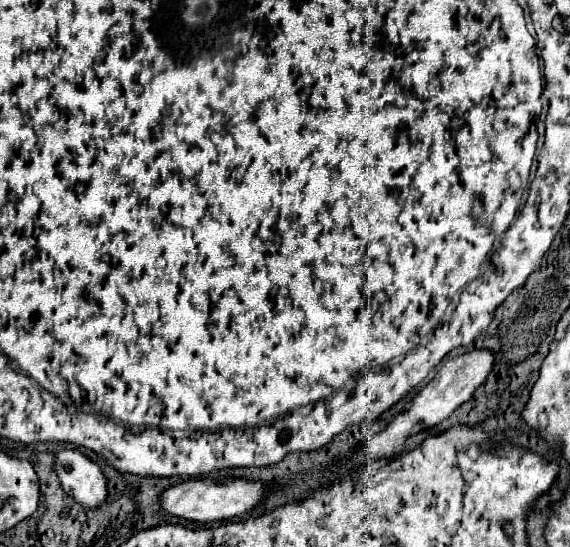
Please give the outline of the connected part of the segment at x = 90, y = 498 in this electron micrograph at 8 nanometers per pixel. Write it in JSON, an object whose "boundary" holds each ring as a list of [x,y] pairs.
{"boundary":[[[77,449],[55,453],[53,469],[65,493],[73,495],[83,507],[95,509],[107,499],[107,481],[101,469]]]}

